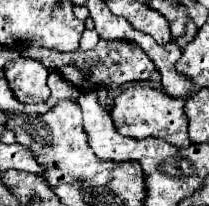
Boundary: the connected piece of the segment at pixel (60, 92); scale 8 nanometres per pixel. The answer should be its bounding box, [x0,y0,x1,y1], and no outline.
[47,72,80,108]

